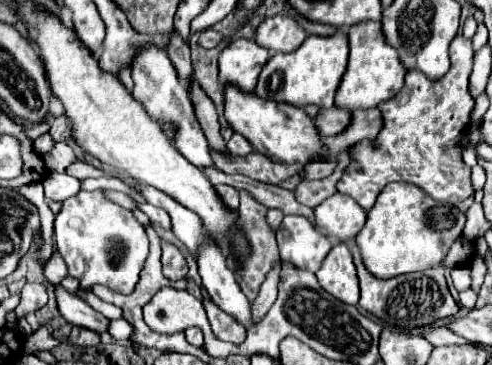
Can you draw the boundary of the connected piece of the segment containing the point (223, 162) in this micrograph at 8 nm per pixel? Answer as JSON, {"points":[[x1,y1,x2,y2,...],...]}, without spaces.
{"points":[[210,150,210,154,212,154,214,166,218,170,228,172,228,174,240,172,240,174,246,174,254,180,268,182,268,184,278,184,304,168,302,164,270,162,270,158,266,158,258,152,250,152,248,156,228,156,228,154,220,154,218,150]]}

